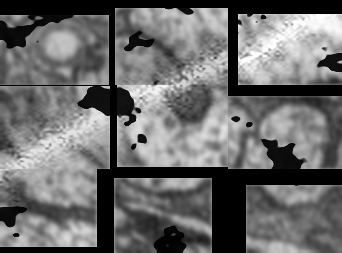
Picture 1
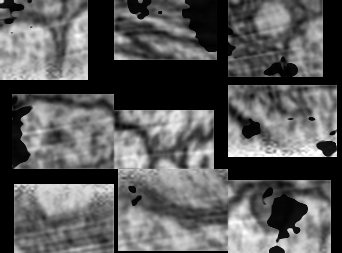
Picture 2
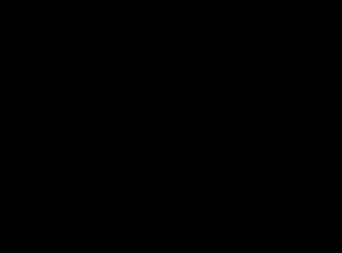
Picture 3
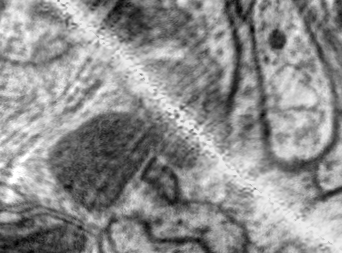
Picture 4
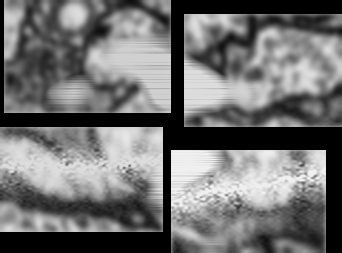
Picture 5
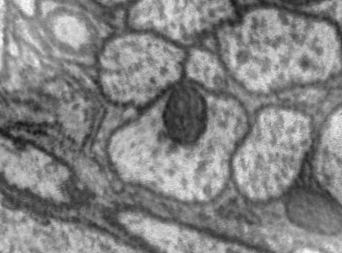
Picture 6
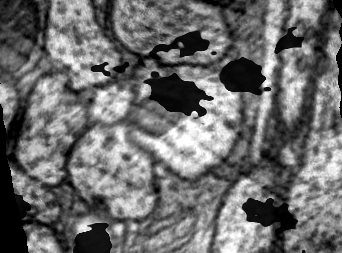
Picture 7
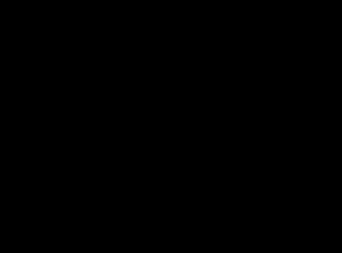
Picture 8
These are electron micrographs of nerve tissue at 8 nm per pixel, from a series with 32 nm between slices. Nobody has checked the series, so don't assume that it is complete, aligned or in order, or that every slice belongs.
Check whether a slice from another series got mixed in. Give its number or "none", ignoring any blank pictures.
4

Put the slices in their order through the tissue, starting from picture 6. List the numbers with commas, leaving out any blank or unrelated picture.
6, 2, 7, 1, 5

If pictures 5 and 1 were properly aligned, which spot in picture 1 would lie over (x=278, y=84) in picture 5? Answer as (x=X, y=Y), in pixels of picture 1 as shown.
(x=301, y=67)

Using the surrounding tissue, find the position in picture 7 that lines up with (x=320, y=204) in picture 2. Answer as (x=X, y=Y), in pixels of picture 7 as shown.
(x=142, y=73)

